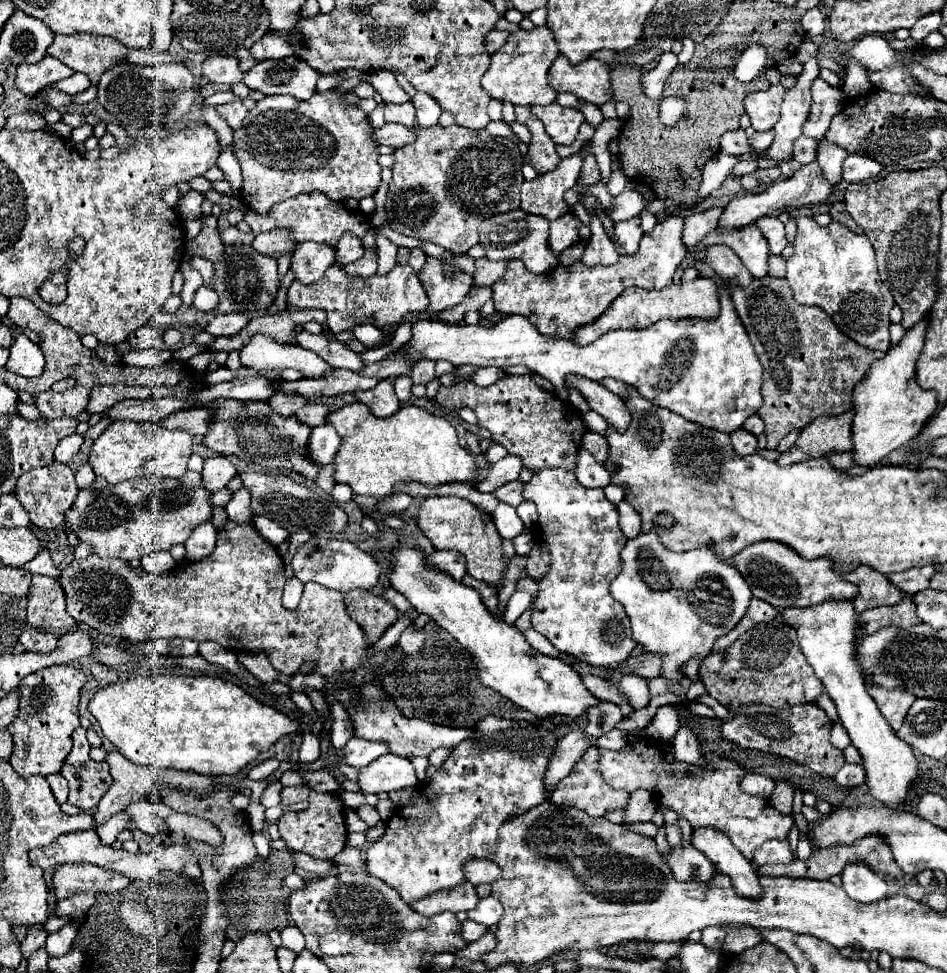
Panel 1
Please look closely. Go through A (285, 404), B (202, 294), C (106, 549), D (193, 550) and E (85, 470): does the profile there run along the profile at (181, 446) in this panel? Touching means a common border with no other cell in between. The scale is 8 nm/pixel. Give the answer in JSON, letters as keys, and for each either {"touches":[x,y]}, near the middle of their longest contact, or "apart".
{"A":"apart","B":"apart","C":{"touches":[139,477]},"D":"apart","E":{"touches":[92,467]}}

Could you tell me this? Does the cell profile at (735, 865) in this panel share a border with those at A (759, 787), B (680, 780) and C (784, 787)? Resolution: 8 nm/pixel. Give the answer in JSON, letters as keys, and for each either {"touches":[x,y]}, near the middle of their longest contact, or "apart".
{"A":"apart","B":{"touches":[727,838]},"C":"apart"}

